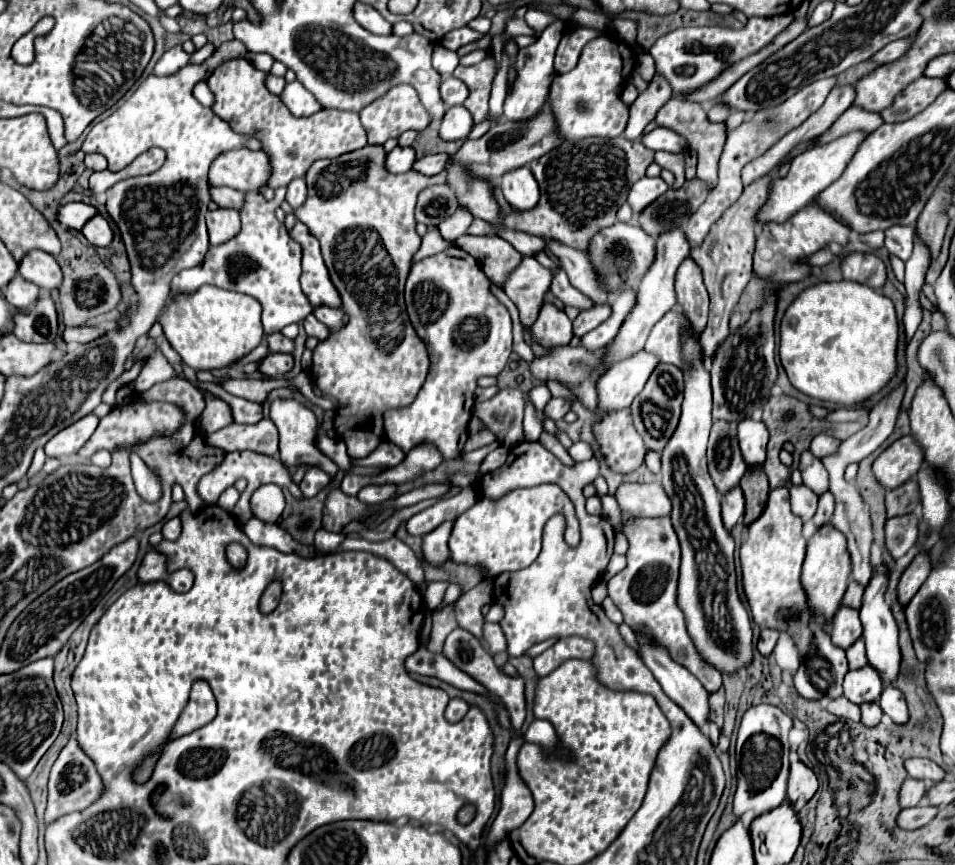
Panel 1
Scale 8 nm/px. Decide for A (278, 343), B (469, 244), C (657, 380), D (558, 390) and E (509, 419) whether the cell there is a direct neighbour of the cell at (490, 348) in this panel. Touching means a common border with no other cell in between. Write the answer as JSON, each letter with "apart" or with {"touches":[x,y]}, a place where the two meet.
{"A":"apart","B":{"touches":[476,261]},"C":"apart","D":"apart","E":{"touches":[476,415]}}

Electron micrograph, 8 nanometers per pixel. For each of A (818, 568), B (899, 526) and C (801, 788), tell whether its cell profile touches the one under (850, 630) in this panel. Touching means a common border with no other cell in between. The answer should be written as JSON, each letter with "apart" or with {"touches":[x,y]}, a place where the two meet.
{"A":{"touches":[833,617]},"B":"apart","C":"apart"}

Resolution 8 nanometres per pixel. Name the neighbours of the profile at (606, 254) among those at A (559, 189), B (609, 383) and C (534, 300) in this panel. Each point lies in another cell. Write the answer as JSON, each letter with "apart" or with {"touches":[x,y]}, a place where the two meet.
{"A":{"touches":[598,232]},"B":"apart","C":"apart"}

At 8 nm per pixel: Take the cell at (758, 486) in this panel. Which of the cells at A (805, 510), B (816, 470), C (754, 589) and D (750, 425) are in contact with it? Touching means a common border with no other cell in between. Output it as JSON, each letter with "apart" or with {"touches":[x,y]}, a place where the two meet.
{"A":"apart","B":"apart","C":{"touches":[762,510]},"D":{"touches":[754,468]}}

